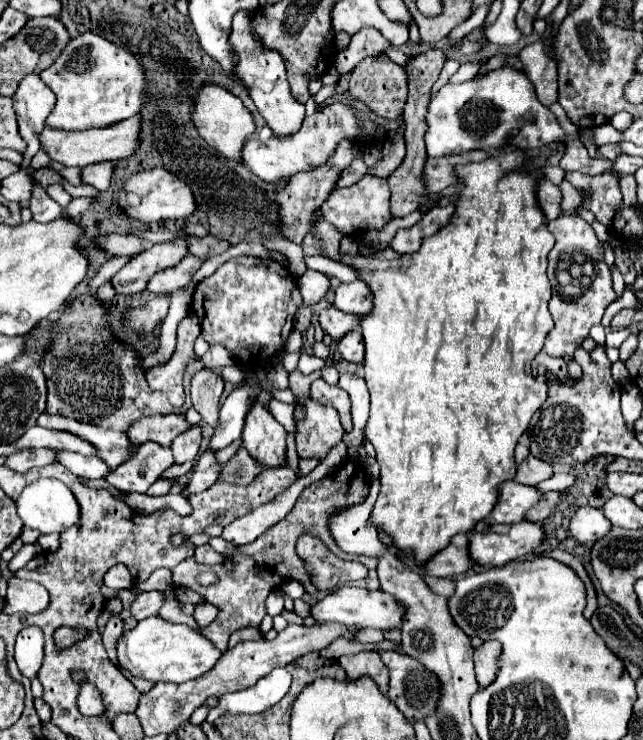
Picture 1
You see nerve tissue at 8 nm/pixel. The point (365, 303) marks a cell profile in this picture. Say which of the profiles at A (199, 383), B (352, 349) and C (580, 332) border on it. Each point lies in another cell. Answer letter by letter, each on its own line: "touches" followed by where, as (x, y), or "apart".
A: apart
B: apart
C: apart

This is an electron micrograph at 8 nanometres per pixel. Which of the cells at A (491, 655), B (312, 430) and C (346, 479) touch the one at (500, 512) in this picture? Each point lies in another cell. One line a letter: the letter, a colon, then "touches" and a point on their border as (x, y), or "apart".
A: apart
B: apart
C: apart

